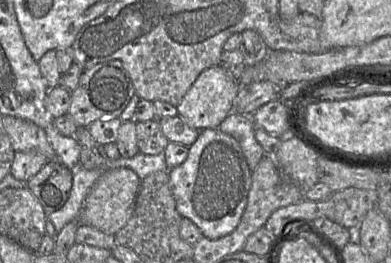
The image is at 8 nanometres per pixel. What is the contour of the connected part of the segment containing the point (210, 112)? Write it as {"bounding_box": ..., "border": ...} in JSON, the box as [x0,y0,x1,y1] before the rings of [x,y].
{"bounding_box":[176,65,240,131],"border":[[[223,65],[207,68],[197,77],[182,101],[176,106],[178,116],[189,127],[199,131],[218,128],[222,121],[233,112],[233,102],[240,88],[238,73],[234,69]]]}

